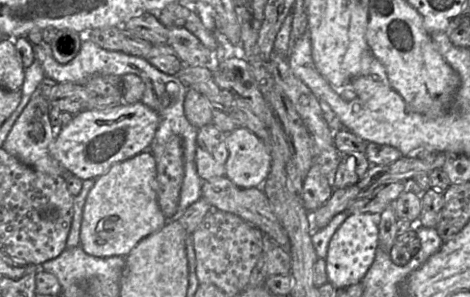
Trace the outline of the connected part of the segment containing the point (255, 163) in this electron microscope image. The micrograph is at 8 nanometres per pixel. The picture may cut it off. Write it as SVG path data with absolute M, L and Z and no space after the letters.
M245 127L225 133L229 153L225 176L241 188L262 185L271 169L271 149Z

